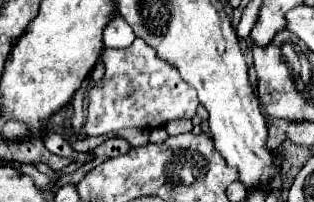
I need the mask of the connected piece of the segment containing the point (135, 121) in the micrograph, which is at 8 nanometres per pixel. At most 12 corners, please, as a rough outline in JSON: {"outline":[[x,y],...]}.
{"outline":[[145,41],[103,49],[85,135],[193,119],[195,89]]}

